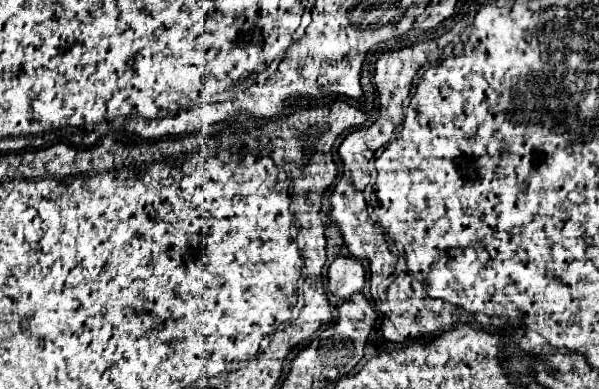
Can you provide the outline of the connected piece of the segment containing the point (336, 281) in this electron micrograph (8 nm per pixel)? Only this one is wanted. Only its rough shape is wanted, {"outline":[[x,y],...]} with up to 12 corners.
{"outline":[[338,256],[328,268],[328,288],[340,298],[360,292],[360,260]]}

